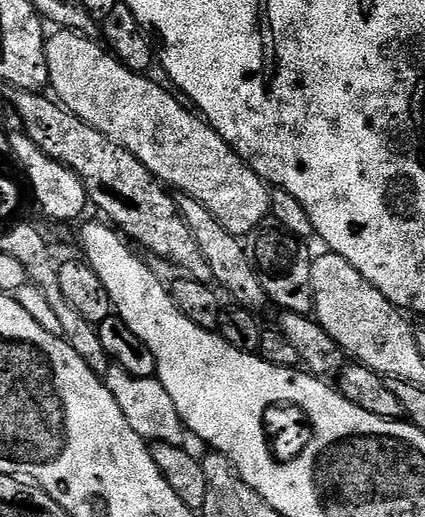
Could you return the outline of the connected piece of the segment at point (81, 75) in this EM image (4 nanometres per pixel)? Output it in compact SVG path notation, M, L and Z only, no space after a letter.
M57 29L53 33L47 37L44 48L49 87L59 103L82 118L82 122L93 126L94 130L102 130L102 134L118 142L118 146L130 150L130 154L134 154L134 158L138 158L138 162L142 162L142 166L146 166L146 170L150 170L150 174L161 184L190 198L198 198L198 202L202 202L202 206L206 206L206 210L210 210L210 214L214 214L214 218L218 218L230 234L247 237L247 232L255 233L261 227L259 224L269 219L269 185L210 127L207 120L191 107L188 109L178 102L173 93L150 82L144 74L122 66L95 39L68 29Z

